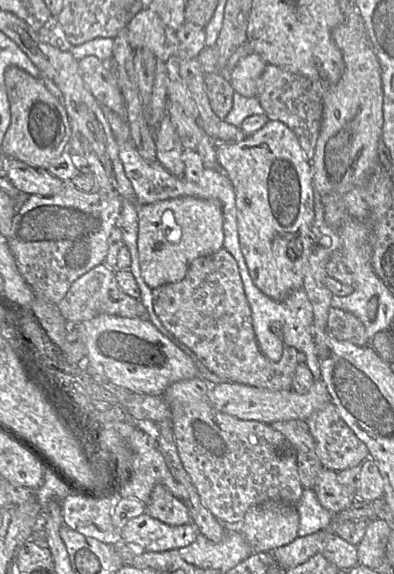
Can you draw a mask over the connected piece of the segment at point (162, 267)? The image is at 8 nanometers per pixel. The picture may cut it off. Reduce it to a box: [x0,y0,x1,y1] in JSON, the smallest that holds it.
[137,196,223,290]

